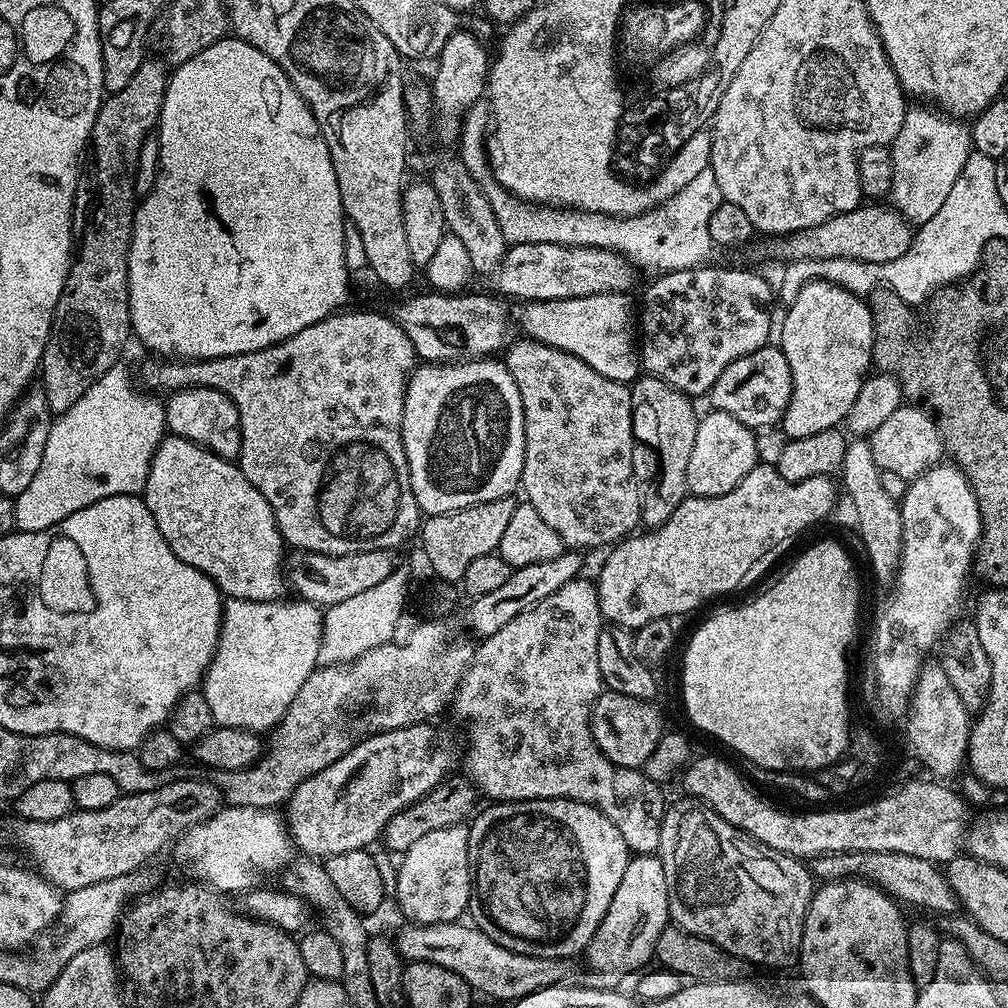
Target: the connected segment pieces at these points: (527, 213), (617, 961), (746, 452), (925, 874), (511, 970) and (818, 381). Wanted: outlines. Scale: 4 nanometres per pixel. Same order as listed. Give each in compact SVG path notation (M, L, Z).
M481 98L464 113L458 137L458 158L483 187L494 210L494 218L498 218L498 226L502 226L502 234L508 239L509 245L550 242L571 248L610 248L628 257L628 263L633 268L651 274L699 268L711 261L708 259L714 253L714 245L710 238L710 214L714 214L714 210L725 203L711 166L701 170L688 185L682 186L674 198L637 216L607 216L601 212L581 212L579 208L541 206L520 200L490 178L486 151L489 131L490 109L487 99Z
M656 854L633 855L626 866L626 874L622 874L622 882L618 882L618 890L614 890L610 910L606 910L594 938L588 943L586 957L589 966L604 976L639 973L645 967L643 964L655 957L658 934L662 934L669 924L663 862Z
M708 410L705 416L703 413L696 421L694 450L686 466L689 493L693 496L721 496L734 490L734 486L738 486L738 482L742 482L742 478L746 478L761 459L756 436L757 433L738 422L734 414L715 410Z
M831 852L817 856L811 861L810 871L817 881L859 878L869 881L878 888L883 888L889 896L905 905L914 904L935 914L952 914L958 905L954 890L950 890L947 875L930 860L914 858L910 854L897 852Z
M468 922L451 924L414 924L403 925L400 933L395 933L396 948L408 962L430 962L454 970L477 993L489 996L492 1000L511 1002L521 1000L526 994L543 988L553 988L556 984L572 982L576 976L577 961L572 958L555 960L538 958L506 950L498 946L479 928Z
M815 280L802 286L798 298L787 305L785 312L788 313L784 316L784 325L778 328L778 346L786 354L786 362L790 362L792 393L784 411L782 429L788 440L797 440L810 438L810 434L822 434L822 430L845 423L850 406L854 406L854 398L858 398L858 390L862 390L862 382L873 367L872 312L861 297L825 280Z

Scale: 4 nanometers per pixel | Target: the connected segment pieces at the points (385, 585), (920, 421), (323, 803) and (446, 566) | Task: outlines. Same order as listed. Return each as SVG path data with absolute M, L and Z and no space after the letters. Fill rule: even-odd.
M398 566L390 576L365 593L354 594L324 611L322 643L318 648L318 666L348 664L380 645L391 643L404 610L411 572Z
M902 406L878 426L872 435L867 437L870 450L873 451L874 462L881 472L890 471L911 482L941 463L945 455L944 440L940 437L940 428L931 412L919 406Z
M425 722L365 735L338 762L302 782L286 805L293 845L305 857L327 858L377 843L394 814L418 802L453 771L452 744L432 726Z
M503 496L469 508L427 517L419 529L418 537L420 536L420 544L424 547L424 556L432 567L433 577L447 582L463 581L470 562L482 558L482 554L490 554L499 549L502 533L506 526L510 526L516 505L517 501L512 496Z

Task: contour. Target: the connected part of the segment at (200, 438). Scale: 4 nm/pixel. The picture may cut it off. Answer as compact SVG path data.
M183 388L171 393L164 404L164 422L173 436L181 436L221 456L223 460L235 461L242 446L242 430L238 410L226 394L213 388Z

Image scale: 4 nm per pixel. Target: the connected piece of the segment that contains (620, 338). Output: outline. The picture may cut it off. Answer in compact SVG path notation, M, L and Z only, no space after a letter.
M603 292L586 298L529 300L519 305L516 320L527 339L566 350L566 354L582 358L582 362L598 370L598 374L631 385L641 375L642 365L638 351L638 324L630 297L622 292Z

